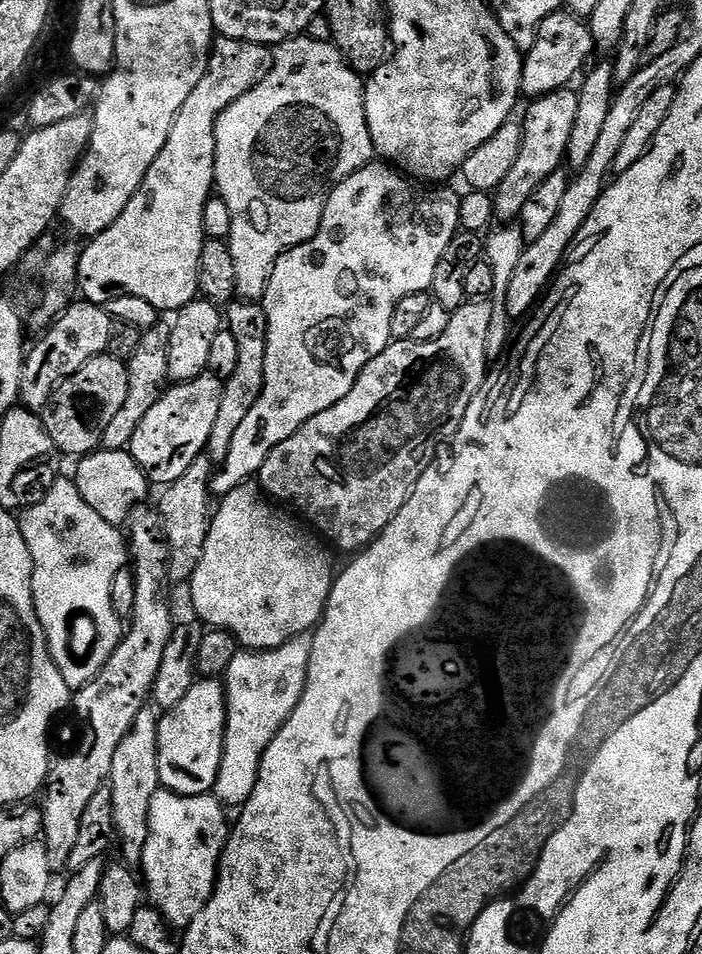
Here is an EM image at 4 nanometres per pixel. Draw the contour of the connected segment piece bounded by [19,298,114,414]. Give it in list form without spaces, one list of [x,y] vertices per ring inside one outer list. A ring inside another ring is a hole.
[[[77,299],[68,305],[51,324],[36,345],[27,349],[20,375],[20,399],[23,407],[37,414],[43,413],[50,402],[52,391],[66,378],[78,374],[90,358],[107,353],[110,346],[113,319],[107,307],[91,304],[89,300]]]

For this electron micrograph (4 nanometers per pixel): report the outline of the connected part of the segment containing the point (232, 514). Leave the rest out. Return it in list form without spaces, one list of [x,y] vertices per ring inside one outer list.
[[[255,483],[239,484],[230,490],[211,513],[204,557],[190,581],[192,608],[201,616],[197,617],[209,629],[232,632],[248,650],[277,648],[287,640],[311,633],[324,618],[324,608],[334,583],[332,560],[323,548],[321,537],[309,531],[299,519],[291,520],[279,510],[284,511]]]

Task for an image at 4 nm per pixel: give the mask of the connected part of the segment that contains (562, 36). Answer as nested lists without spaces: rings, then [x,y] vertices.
[[[567,10],[550,14],[550,18],[542,22],[538,38],[534,38],[534,46],[524,57],[521,93],[525,97],[535,98],[569,87],[573,83],[571,80],[575,81],[585,71],[584,63],[591,56],[594,56],[594,45],[587,23]]]

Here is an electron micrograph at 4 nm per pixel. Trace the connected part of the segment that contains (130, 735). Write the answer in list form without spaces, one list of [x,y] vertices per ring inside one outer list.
[[[145,706],[130,726],[126,738],[114,750],[107,785],[113,792],[113,822],[118,848],[124,851],[123,859],[129,865],[139,865],[146,838],[150,834],[150,802],[162,786],[158,774],[158,726],[161,713],[155,707]]]

